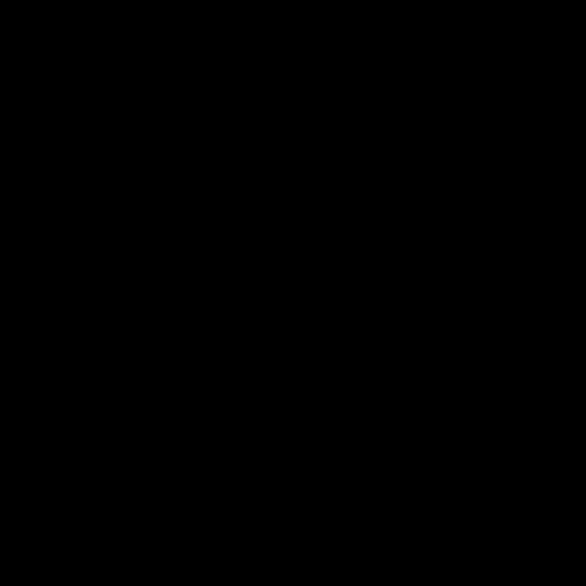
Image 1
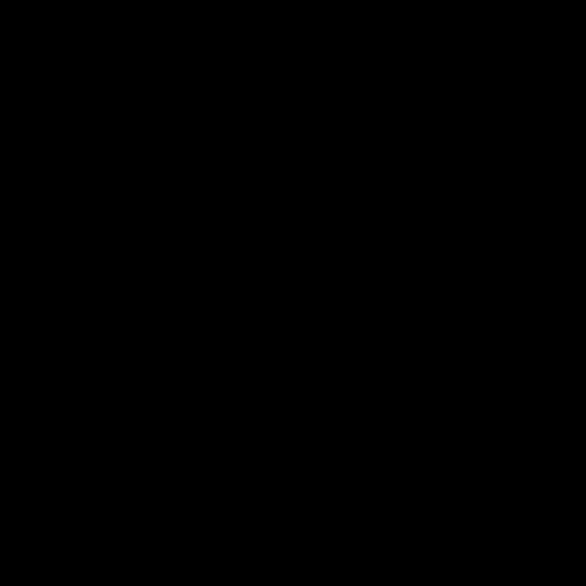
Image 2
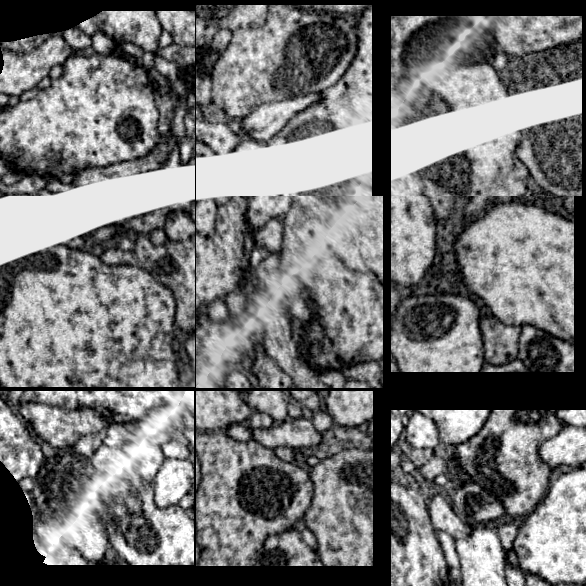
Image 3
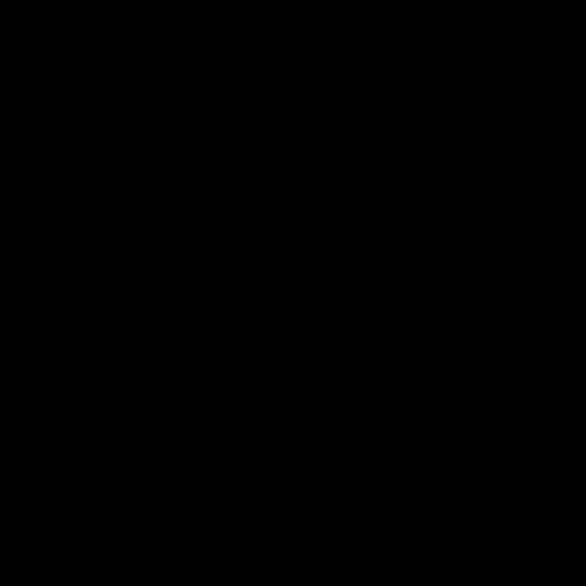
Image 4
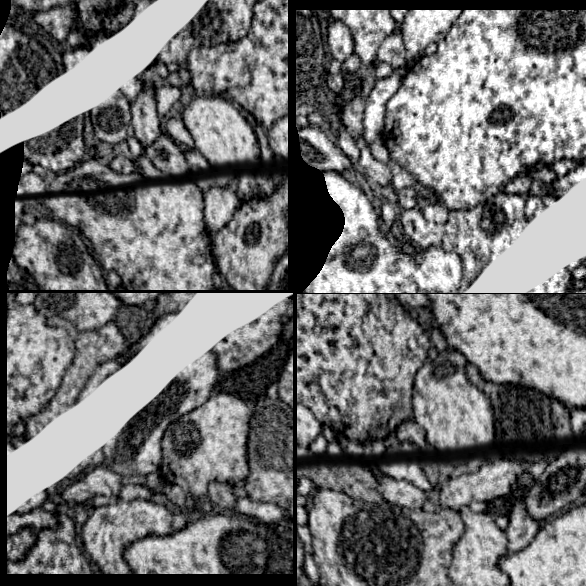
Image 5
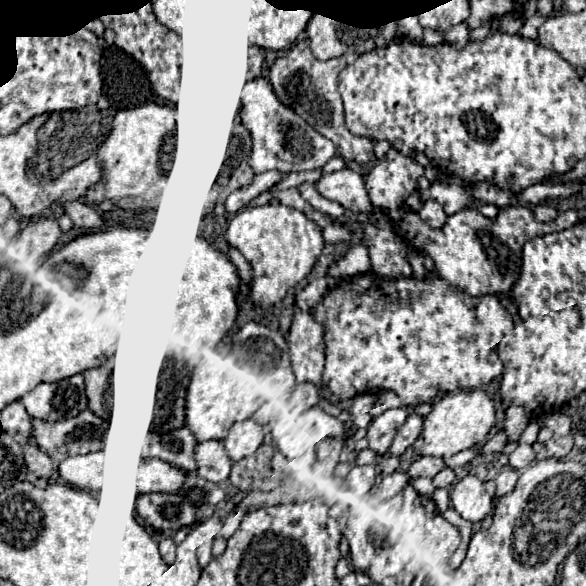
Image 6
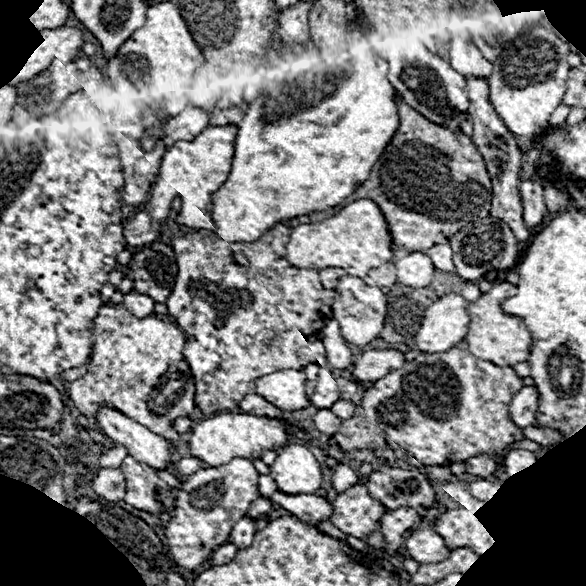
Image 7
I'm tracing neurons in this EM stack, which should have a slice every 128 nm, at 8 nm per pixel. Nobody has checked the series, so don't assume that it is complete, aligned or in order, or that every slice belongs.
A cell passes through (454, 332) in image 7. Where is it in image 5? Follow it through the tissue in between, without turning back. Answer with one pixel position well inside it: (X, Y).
(496, 480)

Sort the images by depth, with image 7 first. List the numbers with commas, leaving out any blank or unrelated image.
7, 5, 6, 3

